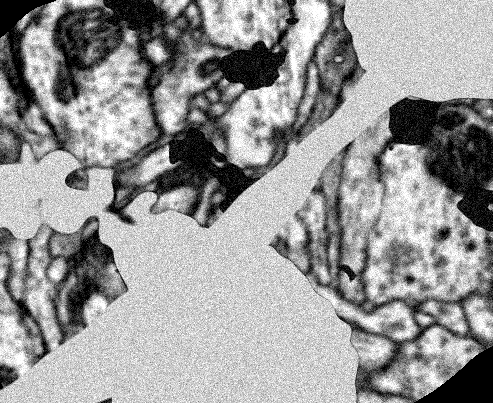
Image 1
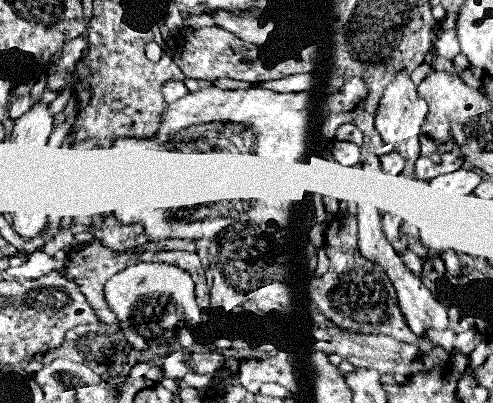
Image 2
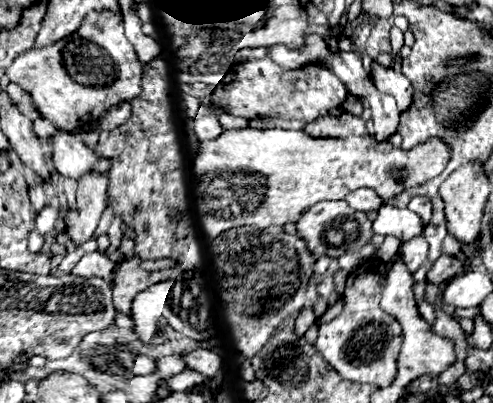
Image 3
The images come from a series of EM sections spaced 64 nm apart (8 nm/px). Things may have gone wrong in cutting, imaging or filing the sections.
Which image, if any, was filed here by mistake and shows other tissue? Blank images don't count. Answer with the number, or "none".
1

